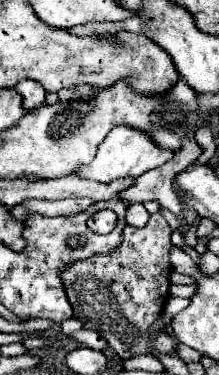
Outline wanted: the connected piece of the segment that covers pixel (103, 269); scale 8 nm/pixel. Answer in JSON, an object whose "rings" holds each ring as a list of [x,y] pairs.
{"rings":[[[154,213],[146,227],[126,227],[122,245],[116,251],[78,261],[62,275],[74,317],[80,319],[86,329],[98,331],[114,347],[120,359],[150,353],[150,347],[154,347],[156,355],[174,353],[170,335],[162,333],[156,341],[148,335],[150,325],[164,311],[166,299],[170,297],[170,235],[172,229],[166,219],[160,213]]]}

